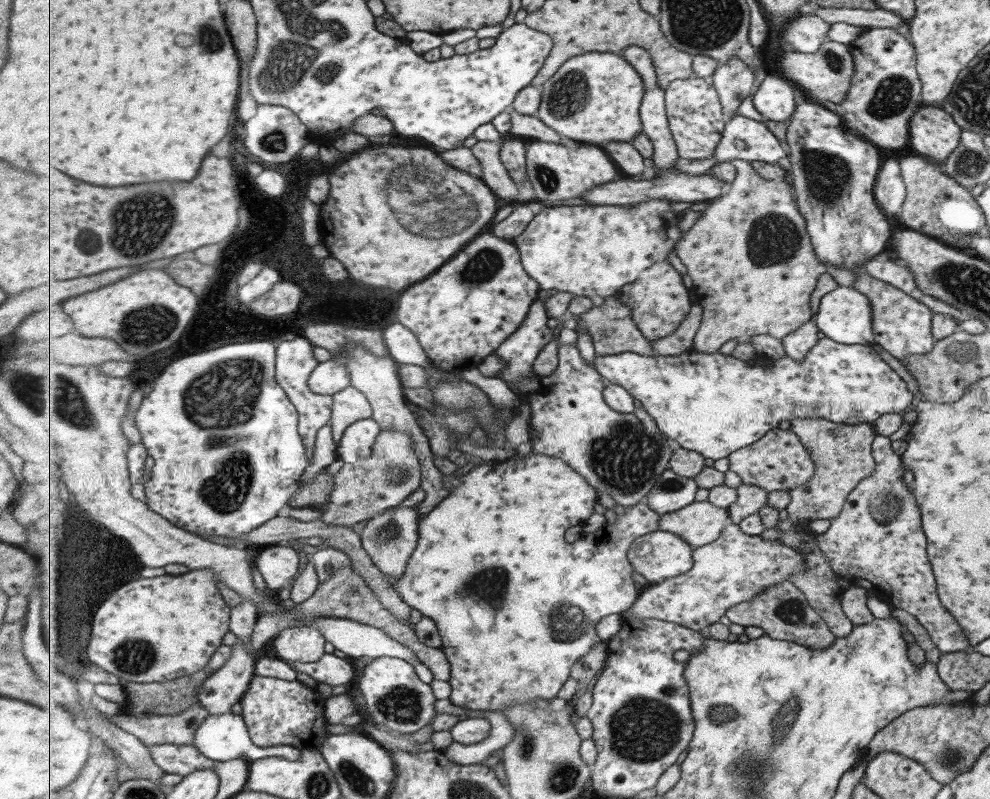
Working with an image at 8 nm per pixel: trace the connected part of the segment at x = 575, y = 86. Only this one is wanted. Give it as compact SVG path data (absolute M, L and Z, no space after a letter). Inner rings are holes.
M589 52L571 57L555 77L547 81L541 89L542 105L537 117L566 139L603 147L614 141L632 143L644 133L641 108L643 97L646 96L646 85L643 76L639 75L638 68L629 63L623 55Z

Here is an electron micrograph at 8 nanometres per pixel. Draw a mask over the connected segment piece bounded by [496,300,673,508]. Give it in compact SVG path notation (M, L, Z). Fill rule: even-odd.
M537 300L531 305L530 313L523 324L496 350L496 355L506 360L506 367L498 377L505 379L508 384L520 382L517 392L520 393L522 402L530 404L530 434L532 450L535 453L569 462L597 491L608 494L613 501L625 508L635 507L641 501L647 500L661 475L670 468L673 448L669 446L667 436L657 432L650 434L645 430L645 426L634 413L620 413L607 404L602 374L595 366L587 363L575 343L559 345L558 365L550 375L537 374L533 366L539 352L557 335L555 329L547 326L549 318L545 302Z

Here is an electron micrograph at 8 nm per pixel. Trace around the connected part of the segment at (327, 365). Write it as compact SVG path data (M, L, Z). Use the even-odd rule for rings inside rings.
M333 358L318 364L318 368L311 373L309 383L310 389L317 394L334 396L350 386L350 371L345 362Z

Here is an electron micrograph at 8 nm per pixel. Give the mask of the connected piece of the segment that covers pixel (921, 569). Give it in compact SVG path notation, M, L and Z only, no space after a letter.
M875 434L870 444L870 455L874 460L874 469L870 477L859 482L859 490L847 498L843 514L830 520L827 530L818 535L818 547L827 556L827 563L834 574L847 580L850 585L860 583L871 588L875 597L887 604L912 615L927 630L931 642L942 653L963 651L970 648L966 634L955 624L951 614L944 609L936 593L936 582L927 560L926 539L921 528L919 508L915 505L913 494L903 482L900 455L894 453L887 437Z

